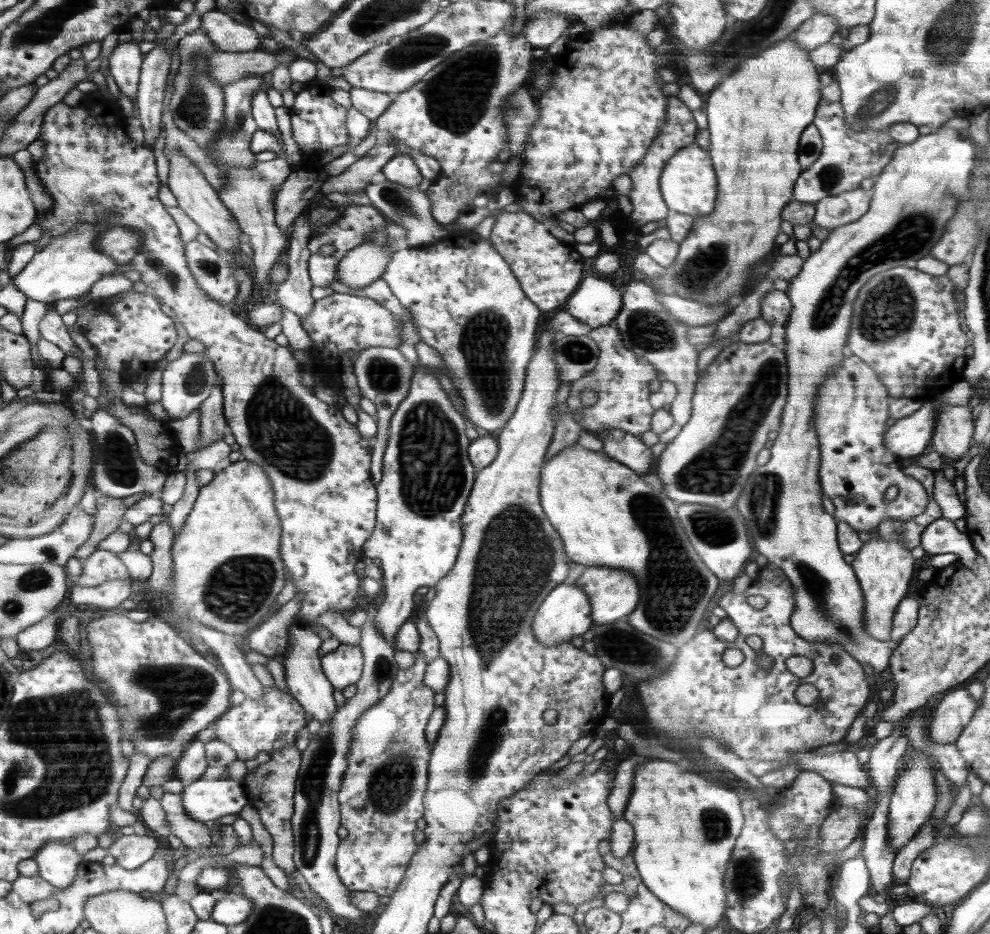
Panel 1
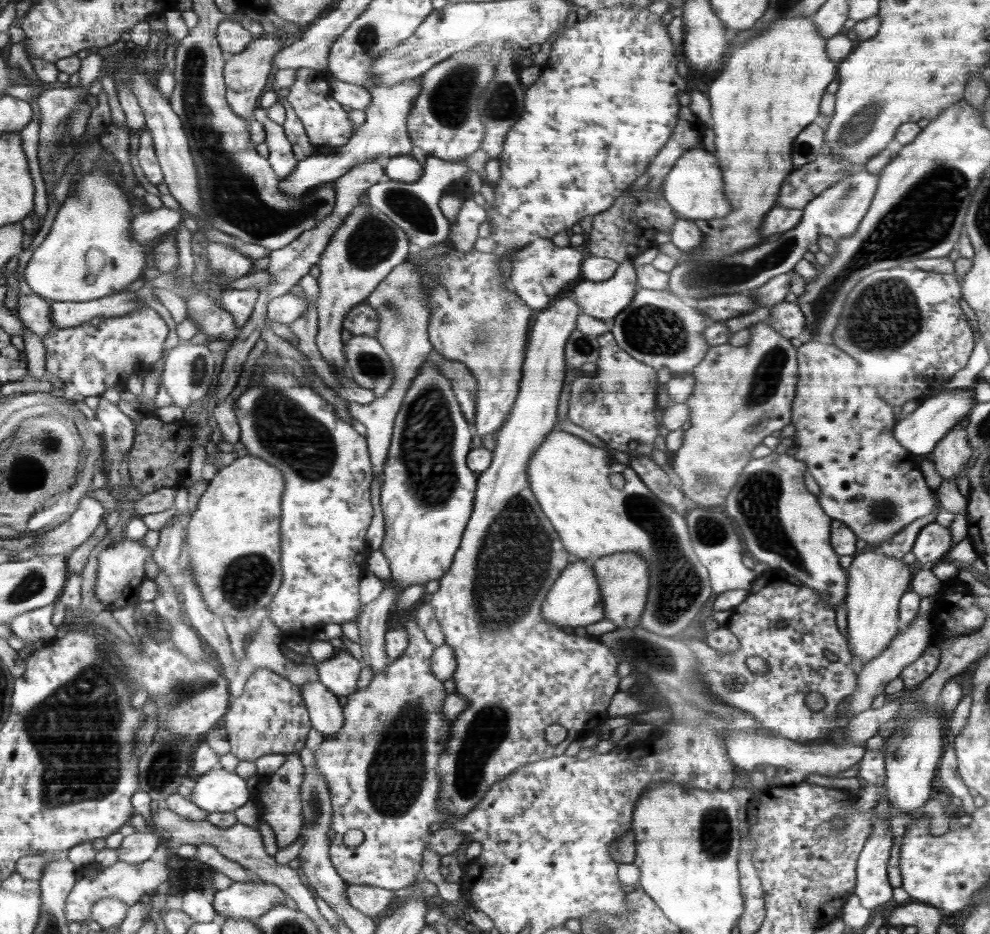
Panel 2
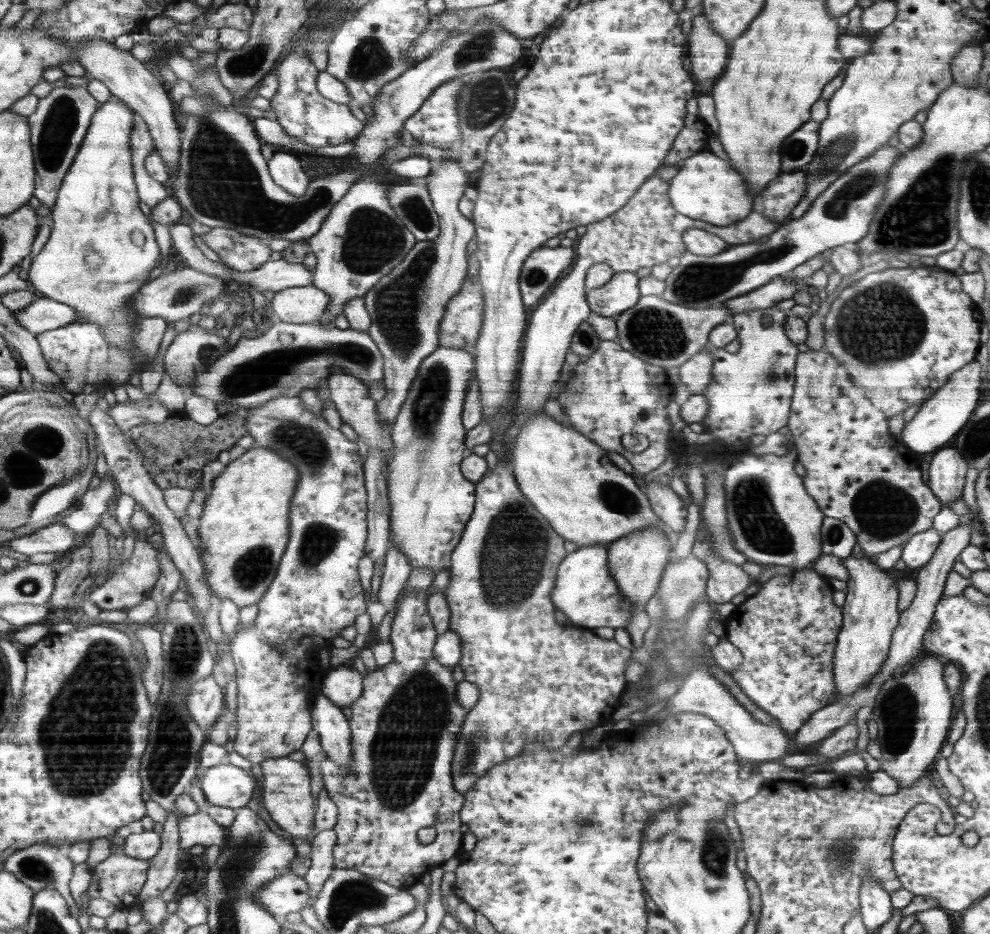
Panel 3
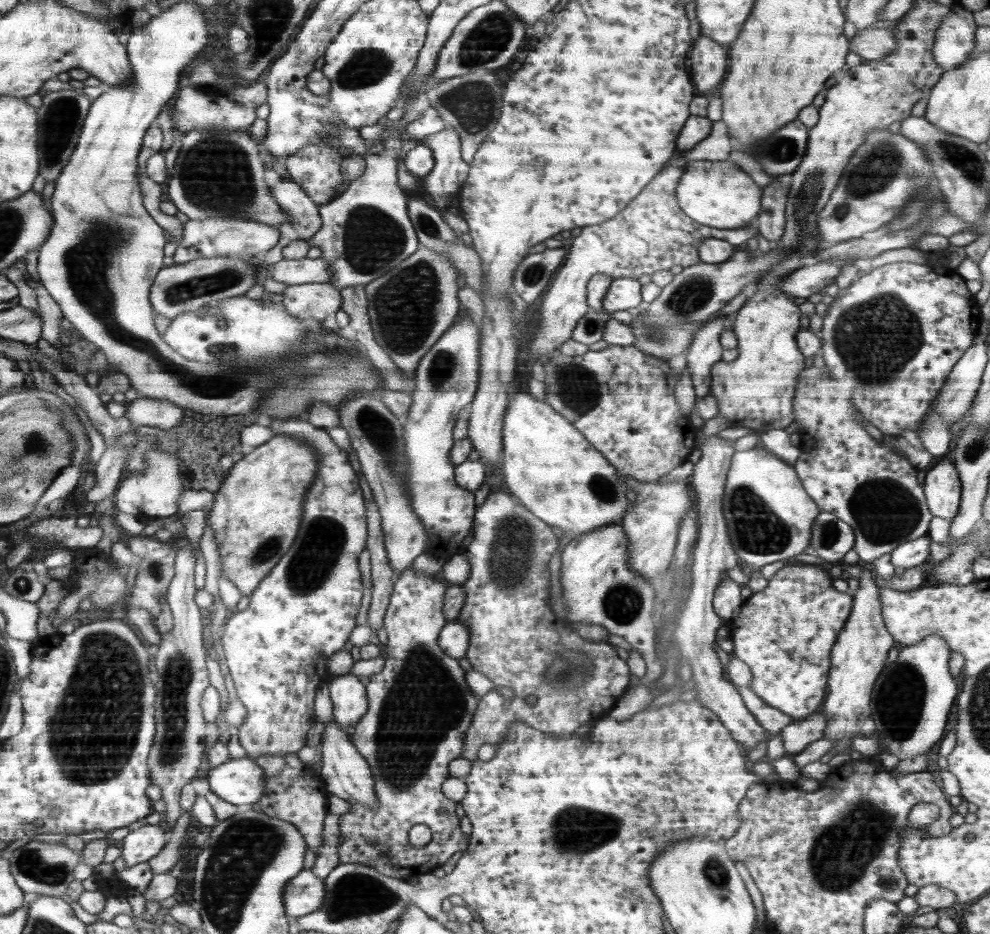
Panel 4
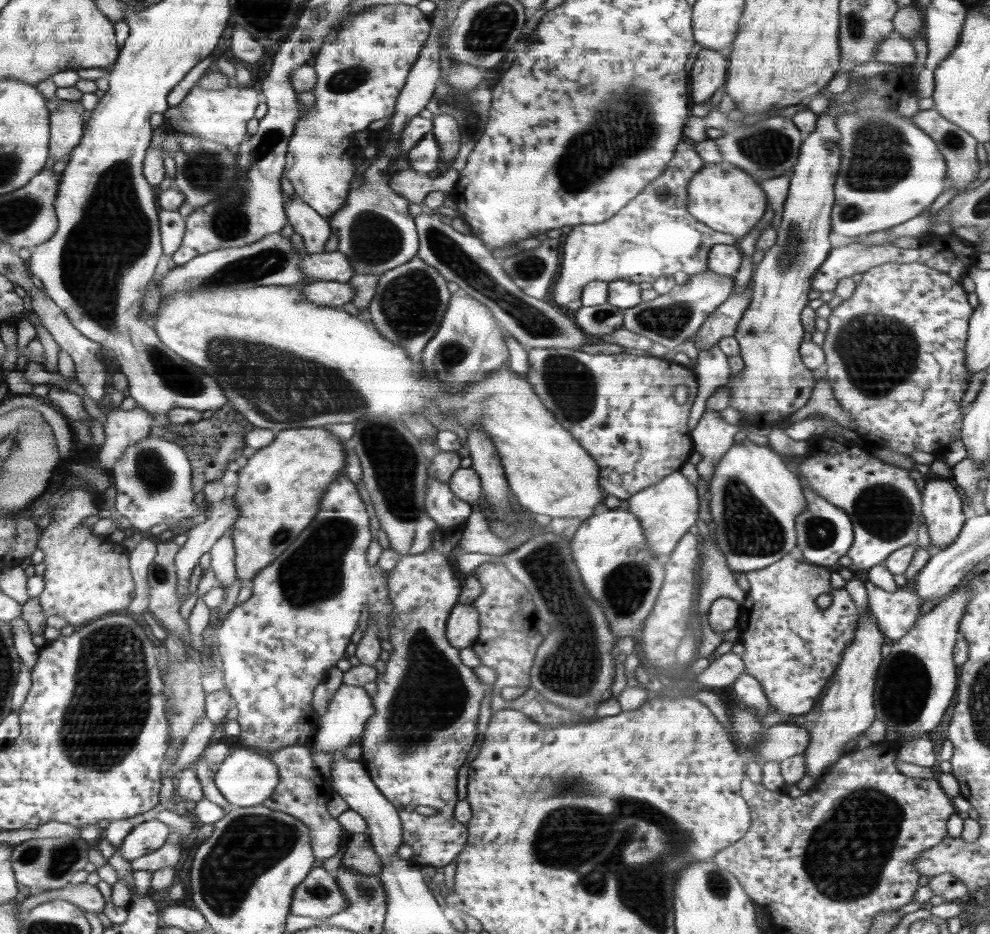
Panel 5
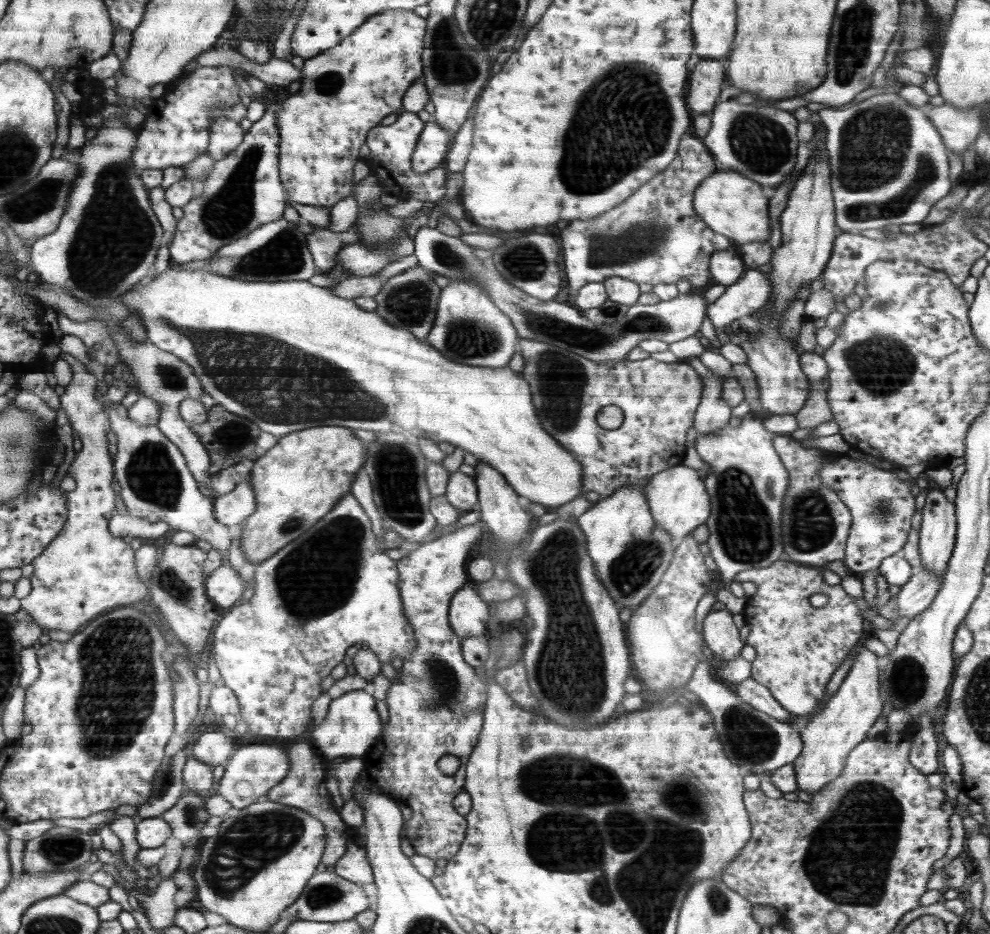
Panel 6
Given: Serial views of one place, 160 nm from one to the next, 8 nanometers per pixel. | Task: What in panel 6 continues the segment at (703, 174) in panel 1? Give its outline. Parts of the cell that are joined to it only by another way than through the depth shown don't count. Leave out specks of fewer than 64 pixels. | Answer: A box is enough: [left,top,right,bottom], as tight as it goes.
[693,172,770,244]

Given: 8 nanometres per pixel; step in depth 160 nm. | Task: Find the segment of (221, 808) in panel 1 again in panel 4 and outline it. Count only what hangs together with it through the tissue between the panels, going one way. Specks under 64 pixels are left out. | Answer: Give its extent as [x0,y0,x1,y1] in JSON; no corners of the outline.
[207,759,268,804]

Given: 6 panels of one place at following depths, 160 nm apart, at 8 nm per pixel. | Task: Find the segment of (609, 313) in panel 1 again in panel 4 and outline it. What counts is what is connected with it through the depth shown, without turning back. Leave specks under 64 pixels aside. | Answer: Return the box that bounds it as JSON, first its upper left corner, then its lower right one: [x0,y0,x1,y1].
[602,277,643,313]

